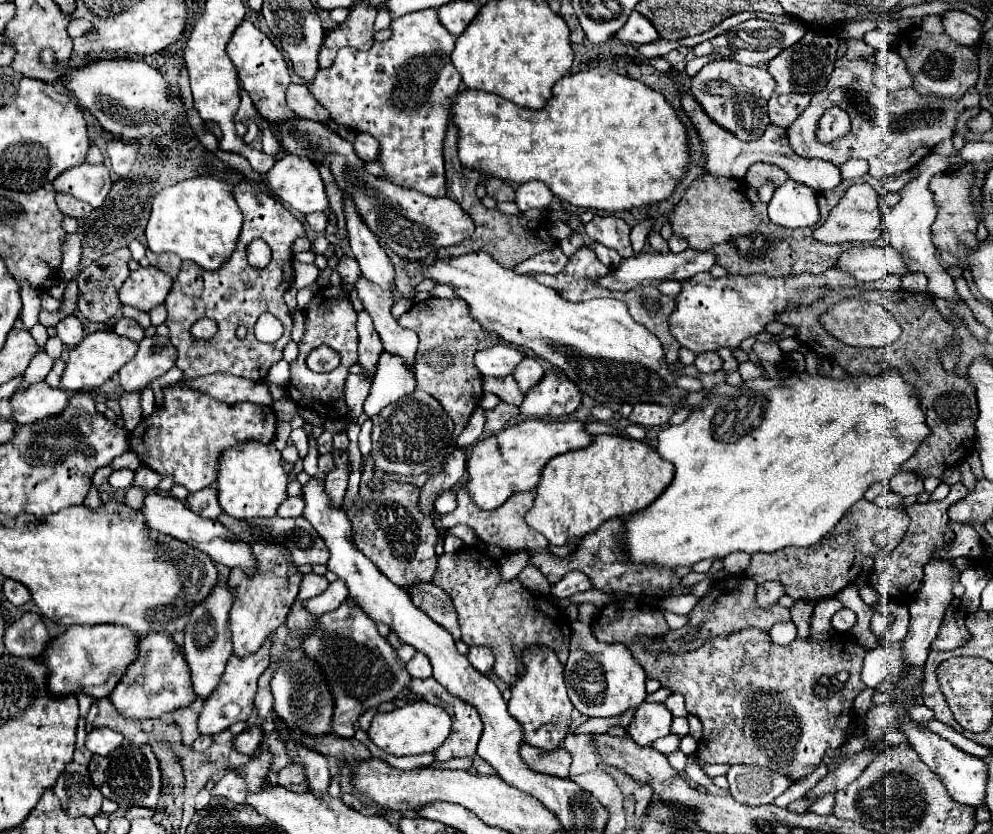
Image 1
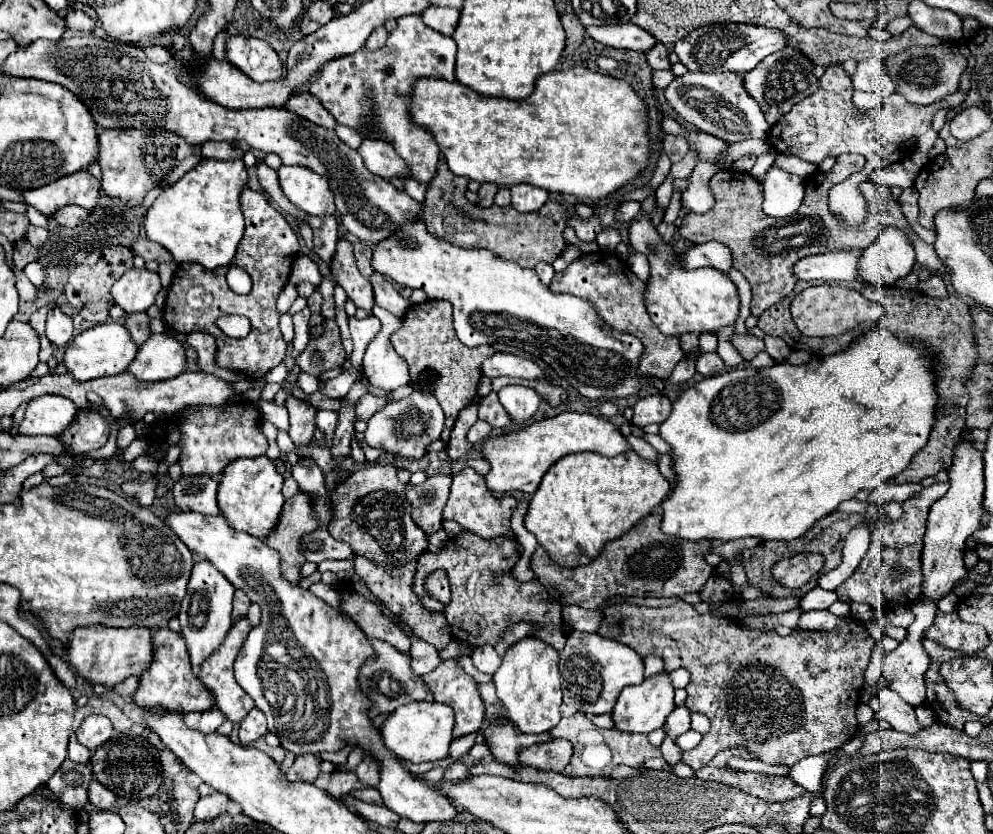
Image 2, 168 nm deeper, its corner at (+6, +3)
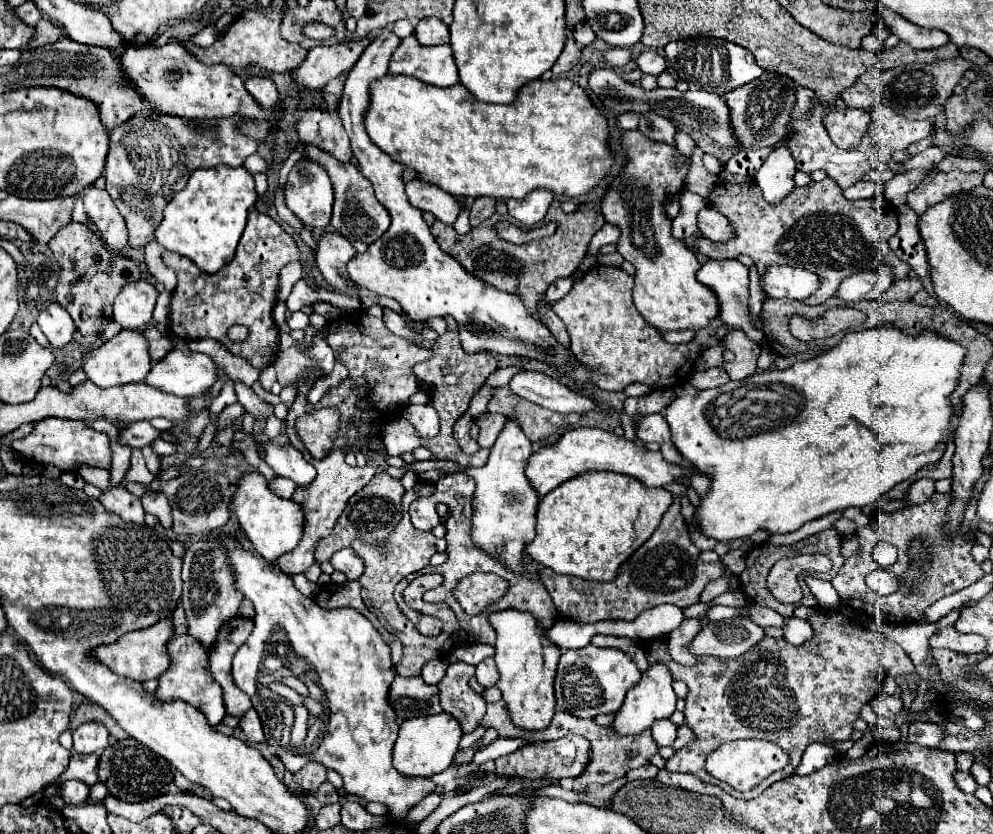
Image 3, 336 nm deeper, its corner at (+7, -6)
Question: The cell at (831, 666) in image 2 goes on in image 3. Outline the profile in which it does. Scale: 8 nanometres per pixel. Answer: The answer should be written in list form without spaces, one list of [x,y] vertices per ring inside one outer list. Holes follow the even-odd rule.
[[[814,609],[814,613],[808,618],[808,622],[814,629],[814,637],[802,645],[790,645],[784,637],[764,637],[754,649],[744,653],[738,659],[716,659],[716,657],[700,657],[694,667],[682,667],[676,665],[668,653],[664,639],[652,639],[646,645],[646,655],[650,663],[662,661],[672,669],[674,679],[682,679],[688,685],[688,697],[684,707],[684,725],[690,727],[696,735],[692,743],[676,751],[668,761],[668,771],[678,773],[692,773],[700,777],[702,781],[716,781],[712,779],[706,769],[704,761],[706,757],[718,749],[722,743],[730,739],[768,739],[776,745],[780,745],[790,755],[790,765],[766,781],[762,781],[762,789],[768,789],[772,783],[792,775],[802,759],[802,753],[812,741],[822,743],[824,739],[834,741],[846,741],[852,733],[854,721],[860,717],[860,709],[864,703],[868,703],[880,689],[878,689],[878,667],[880,665],[880,639],[878,635],[850,619],[848,615],[840,613],[838,609]]]

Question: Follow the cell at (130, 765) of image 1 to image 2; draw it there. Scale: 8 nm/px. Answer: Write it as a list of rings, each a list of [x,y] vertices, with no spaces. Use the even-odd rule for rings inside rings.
[[[115,734],[111,740],[107,740],[107,744],[99,746],[93,752],[89,764],[93,768],[93,776],[99,784],[109,788],[117,796],[127,796],[127,800],[137,802],[137,800],[153,798],[159,792],[159,788],[163,786],[163,782],[161,782],[163,768],[161,768],[159,756],[161,756],[161,750],[157,746],[153,746],[149,740]]]

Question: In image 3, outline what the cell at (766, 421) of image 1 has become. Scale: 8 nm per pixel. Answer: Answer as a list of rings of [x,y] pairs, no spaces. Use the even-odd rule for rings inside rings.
[[[890,323],[878,325],[874,329],[864,329],[858,333],[846,333],[844,339],[828,349],[826,353],[808,359],[808,361],[796,361],[790,369],[774,369],[774,371],[760,371],[740,381],[728,381],[722,387],[716,389],[694,389],[690,383],[684,383],[676,387],[674,401],[666,407],[664,419],[668,421],[672,441],[676,449],[684,455],[686,461],[690,461],[696,469],[710,475],[712,489],[702,497],[702,507],[696,509],[696,521],[702,527],[704,535],[714,537],[716,541],[722,539],[738,539],[738,537],[750,537],[758,529],[768,529],[770,533],[790,533],[800,529],[804,523],[818,519],[822,515],[828,515],[832,511],[842,511],[846,507],[864,507],[880,499],[884,493],[888,493],[894,485],[906,481],[910,475],[914,475],[918,469],[936,463],[942,453],[946,451],[946,443],[952,435],[952,401],[950,395],[958,387],[960,367],[962,359],[966,355],[966,349],[958,345],[952,339],[942,337],[940,333],[918,333],[918,335],[906,335],[900,329],[892,327]]]

